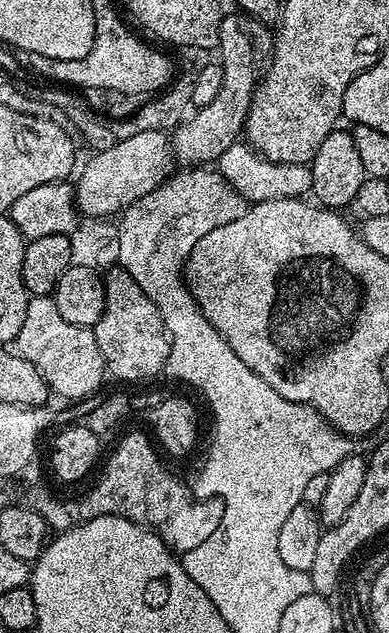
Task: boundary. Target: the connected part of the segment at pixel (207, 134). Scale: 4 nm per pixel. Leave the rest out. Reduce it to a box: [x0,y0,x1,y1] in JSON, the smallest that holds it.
[168,17,260,168]

